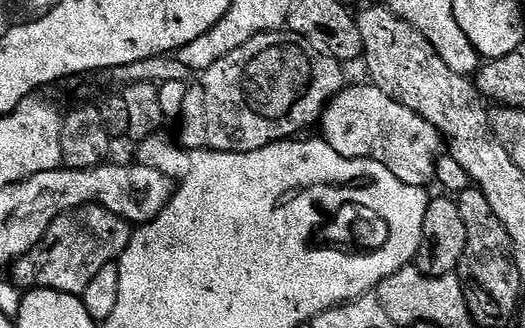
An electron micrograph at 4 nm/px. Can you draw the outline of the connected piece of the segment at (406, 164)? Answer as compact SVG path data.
M370 82L356 88L347 86L338 92L323 110L322 128L322 139L333 146L337 154L348 156L350 160L381 162L398 180L418 188L428 187L429 169L441 152L441 137L434 126Z

